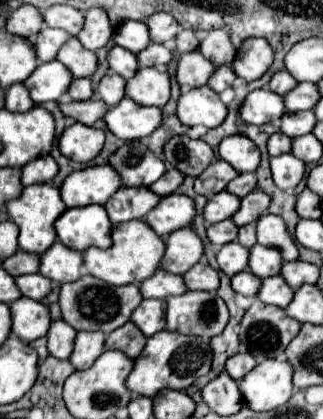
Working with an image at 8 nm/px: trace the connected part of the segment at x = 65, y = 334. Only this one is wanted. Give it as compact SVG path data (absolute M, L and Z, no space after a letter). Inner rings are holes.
M63 320L53 322L49 328L49 354L55 356L57 360L67 360L73 352L75 334L77 332L67 322Z

